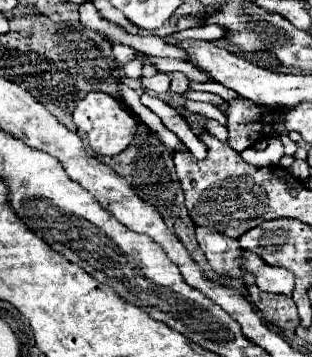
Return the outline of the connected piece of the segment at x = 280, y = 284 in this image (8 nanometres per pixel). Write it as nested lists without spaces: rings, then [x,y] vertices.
[[[244,252],[242,262],[256,276],[260,290],[266,290],[266,292],[272,292],[272,294],[292,296],[294,274],[290,270],[268,266],[264,260],[260,260],[260,256],[254,256],[252,252]]]

